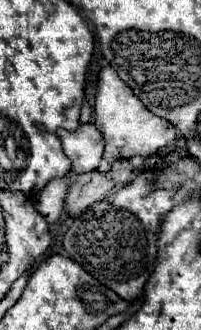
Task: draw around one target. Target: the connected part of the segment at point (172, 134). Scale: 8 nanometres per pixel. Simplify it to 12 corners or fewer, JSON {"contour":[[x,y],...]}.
{"contour":[[107,66],[99,72],[95,126],[105,160],[149,158],[177,130],[149,112]]}

